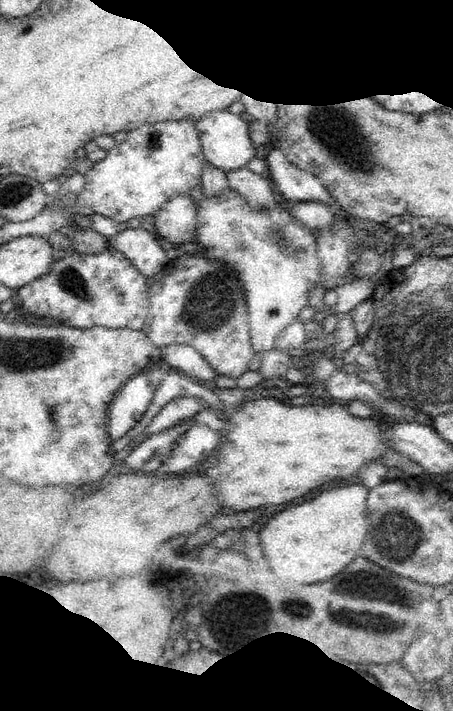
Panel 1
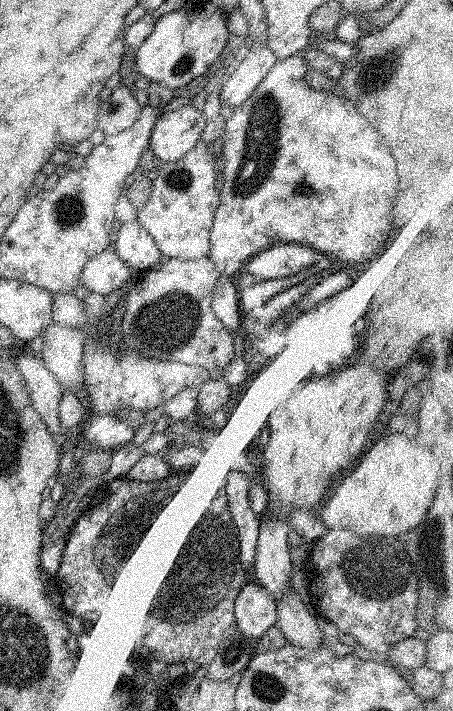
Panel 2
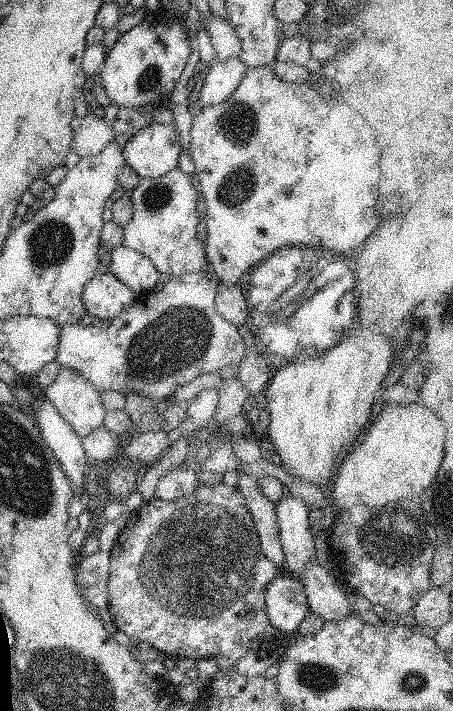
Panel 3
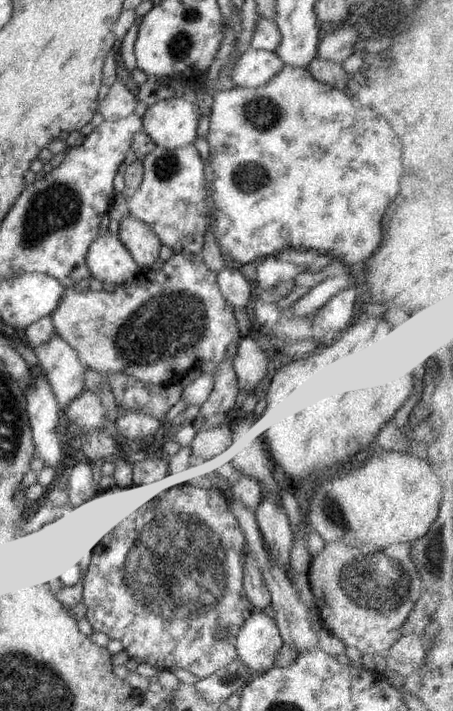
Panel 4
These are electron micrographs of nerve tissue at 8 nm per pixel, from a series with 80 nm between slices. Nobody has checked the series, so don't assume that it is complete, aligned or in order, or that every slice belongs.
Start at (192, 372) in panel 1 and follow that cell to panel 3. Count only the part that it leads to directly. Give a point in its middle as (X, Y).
(231, 305)

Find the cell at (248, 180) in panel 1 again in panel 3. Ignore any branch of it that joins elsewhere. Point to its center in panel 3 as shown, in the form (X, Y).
(82, 409)

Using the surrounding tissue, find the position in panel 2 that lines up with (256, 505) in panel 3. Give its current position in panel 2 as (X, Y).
(241, 513)

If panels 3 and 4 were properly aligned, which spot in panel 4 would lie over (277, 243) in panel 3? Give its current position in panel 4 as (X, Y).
(286, 238)

